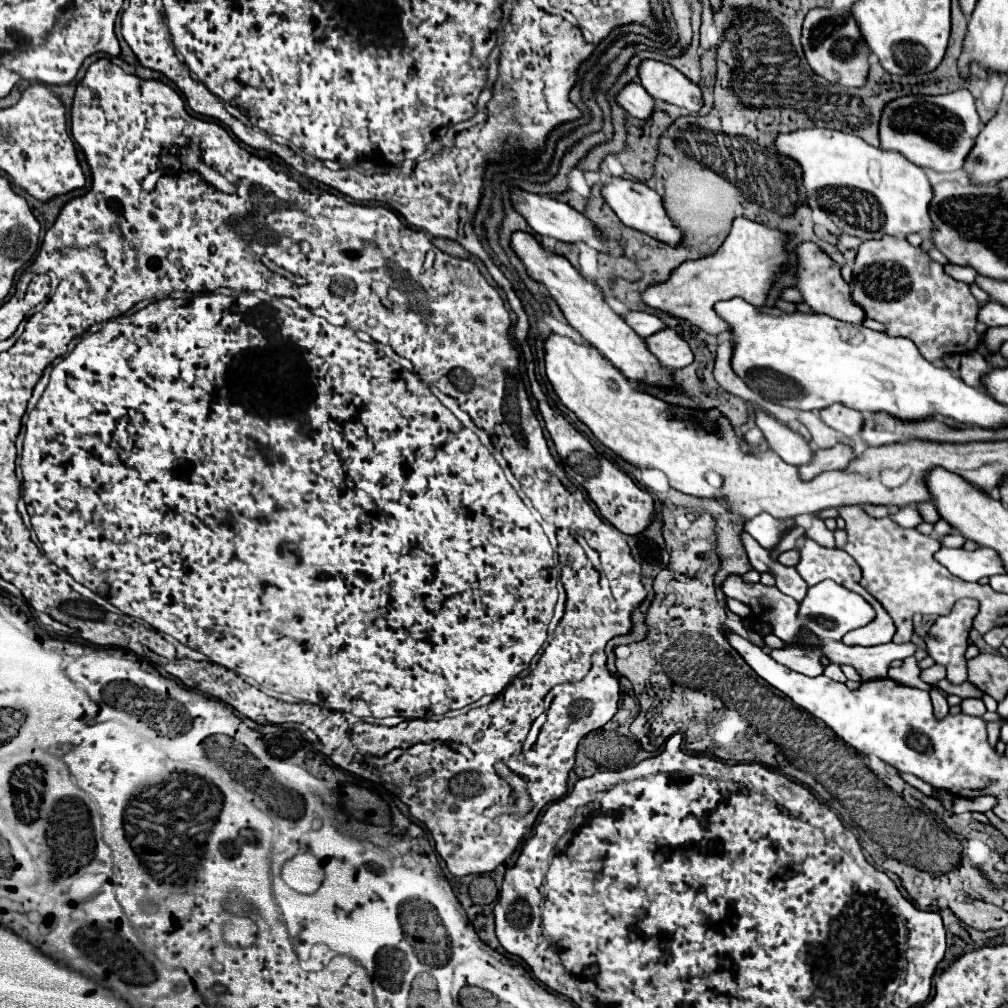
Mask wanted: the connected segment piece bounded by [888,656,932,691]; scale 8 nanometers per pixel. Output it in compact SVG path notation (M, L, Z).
M910 656L903 660L902 666L890 668L888 670L888 678L900 684L907 684L909 687L929 691L932 688L931 685L921 682L919 672L921 670L919 670L918 661L915 657Z

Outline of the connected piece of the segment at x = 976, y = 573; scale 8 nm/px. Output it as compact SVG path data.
M941 548L935 554L935 560L941 562L951 574L967 582L977 582L983 576L1005 574L997 552L989 548L977 548L973 552L963 548Z

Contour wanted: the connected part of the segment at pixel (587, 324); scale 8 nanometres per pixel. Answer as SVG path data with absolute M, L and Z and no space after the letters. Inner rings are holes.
M521 230L511 234L511 248L519 256L519 260L523 262L529 278L539 282L539 284L543 284L547 288L551 298L559 304L561 312L565 314L567 322L587 342L591 342L609 362L613 362L613 366L617 366L629 380L649 382L649 384L657 384L657 386L673 386L671 384L671 370L663 368L651 356L651 352L645 346L645 340L641 336L637 336L637 332L633 328L629 328L625 324L625 320L609 308L609 304L605 302L603 292L599 292L595 284L587 282L577 272L577 268L571 266L571 262L565 256L549 250L533 234L521 232Z

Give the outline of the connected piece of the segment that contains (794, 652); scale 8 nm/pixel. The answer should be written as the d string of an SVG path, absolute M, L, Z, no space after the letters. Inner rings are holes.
M785 646L779 650L771 650L771 658L799 674L805 676L819 676L823 674L823 664L819 662L819 654L809 650L803 652L801 648L793 648L793 646Z

